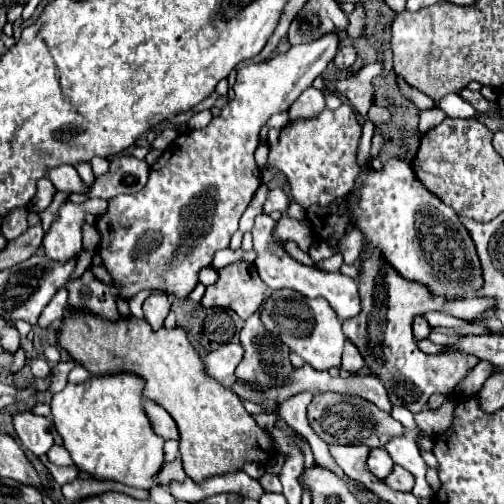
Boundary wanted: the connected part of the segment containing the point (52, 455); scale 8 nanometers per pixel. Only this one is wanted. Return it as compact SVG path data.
M52 446L50 450L48 450L48 460L52 462L52 464L56 464L56 466L70 466L70 456L68 456L68 452L66 452L66 448L64 446Z

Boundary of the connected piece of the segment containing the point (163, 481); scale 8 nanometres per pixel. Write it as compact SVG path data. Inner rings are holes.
M176 458L172 462L166 462L164 468L160 468L160 476L156 476L156 486L170 486L172 482L184 482L188 476L184 472L182 460Z

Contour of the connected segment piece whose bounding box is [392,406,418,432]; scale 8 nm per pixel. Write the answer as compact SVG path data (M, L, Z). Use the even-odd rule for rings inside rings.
M394 406L394 408L392 408L392 418L396 418L396 420L406 428L406 432L410 432L410 430L416 430L416 432L418 432L416 422L414 422L414 414L410 414L406 408Z

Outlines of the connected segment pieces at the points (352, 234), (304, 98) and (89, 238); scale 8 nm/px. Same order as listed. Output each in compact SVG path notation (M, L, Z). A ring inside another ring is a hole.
M346 228L344 244L340 244L340 248L342 248L340 252L342 252L346 264L352 264L360 256L362 242L364 242L364 236L360 236L360 228Z
M310 86L304 94L298 96L298 100L290 106L288 116L290 122L292 120L308 120L308 118L316 118L320 116L320 112L326 108L326 100L322 96L320 90L316 90L314 86Z
M84 224L82 234L84 234L84 246L86 246L86 250L88 250L88 252L98 250L98 246L100 246L100 232L98 232L94 226Z

